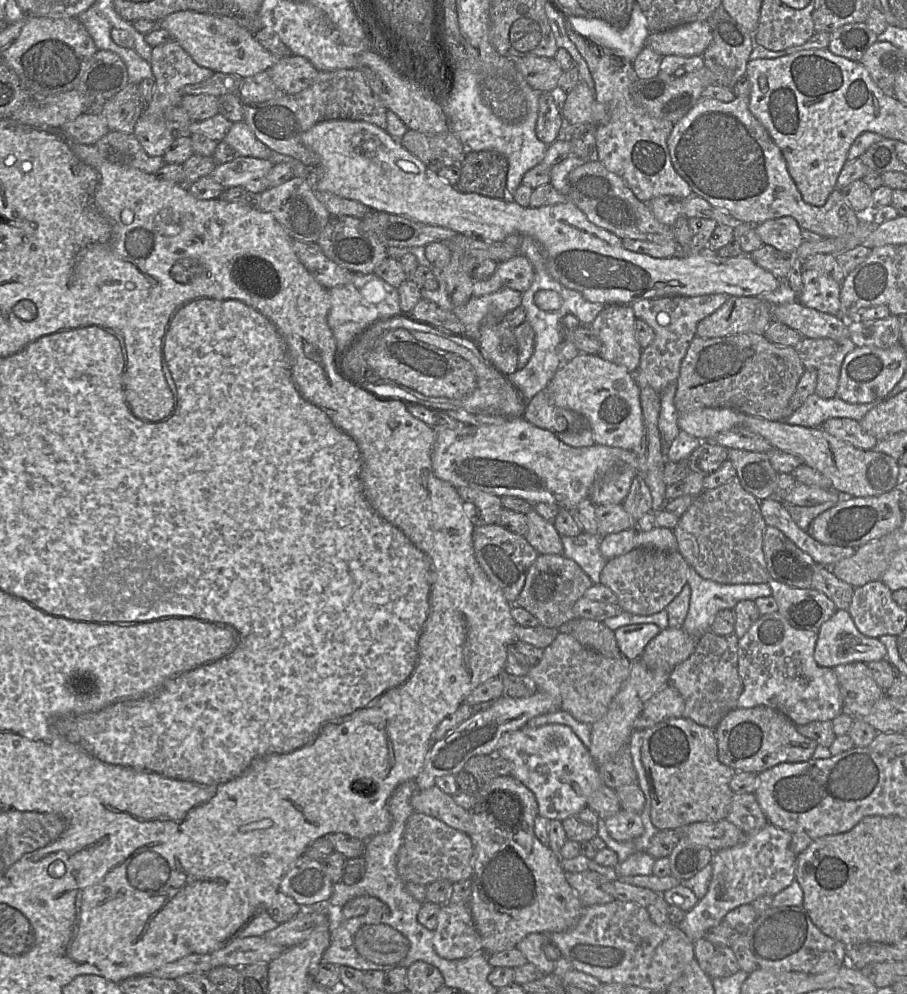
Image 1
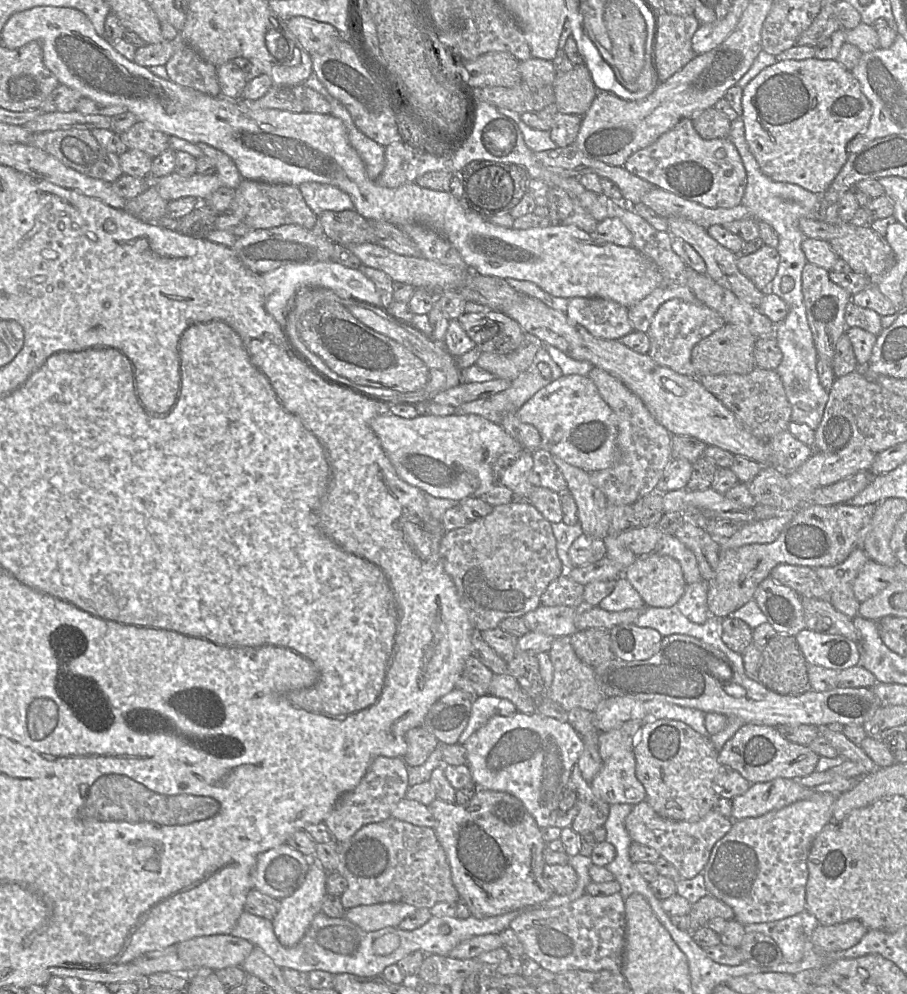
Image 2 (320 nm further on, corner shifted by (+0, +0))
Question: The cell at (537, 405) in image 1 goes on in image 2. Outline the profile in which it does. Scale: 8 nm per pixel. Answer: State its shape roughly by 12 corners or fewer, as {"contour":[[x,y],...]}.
{"contour":[[557,456],[583,534],[604,540],[605,495],[588,472]]}

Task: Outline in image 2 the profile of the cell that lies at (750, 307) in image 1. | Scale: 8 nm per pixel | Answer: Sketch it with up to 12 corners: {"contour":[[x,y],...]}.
{"contour":[[726,323],[692,349],[698,379],[748,374],[757,338]]}

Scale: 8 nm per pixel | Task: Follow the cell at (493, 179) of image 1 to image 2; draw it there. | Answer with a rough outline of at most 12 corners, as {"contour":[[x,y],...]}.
{"contour":[[487,160],[459,171],[464,201],[483,217],[509,213],[530,179]]}

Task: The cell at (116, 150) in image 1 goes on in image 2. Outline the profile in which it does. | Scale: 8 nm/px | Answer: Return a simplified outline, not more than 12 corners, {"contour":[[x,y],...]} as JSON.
{"contour":[[89,129],[33,134],[27,143],[88,177],[113,183],[119,156]]}

